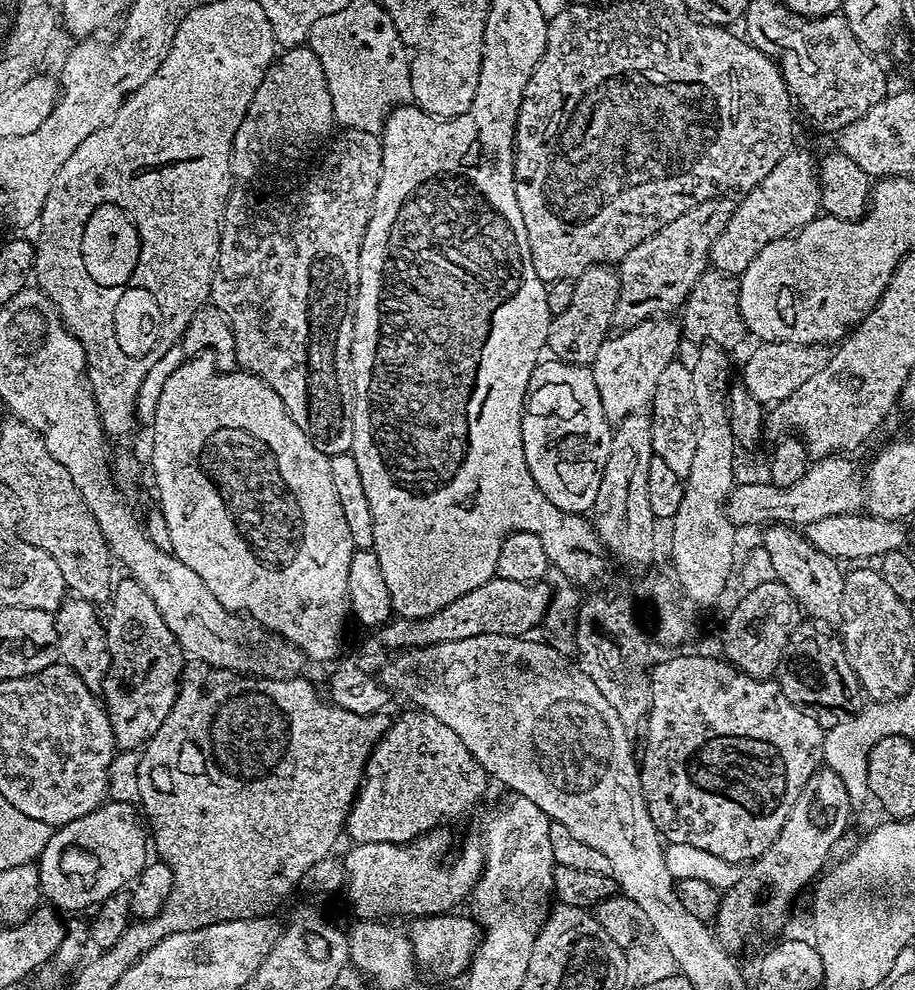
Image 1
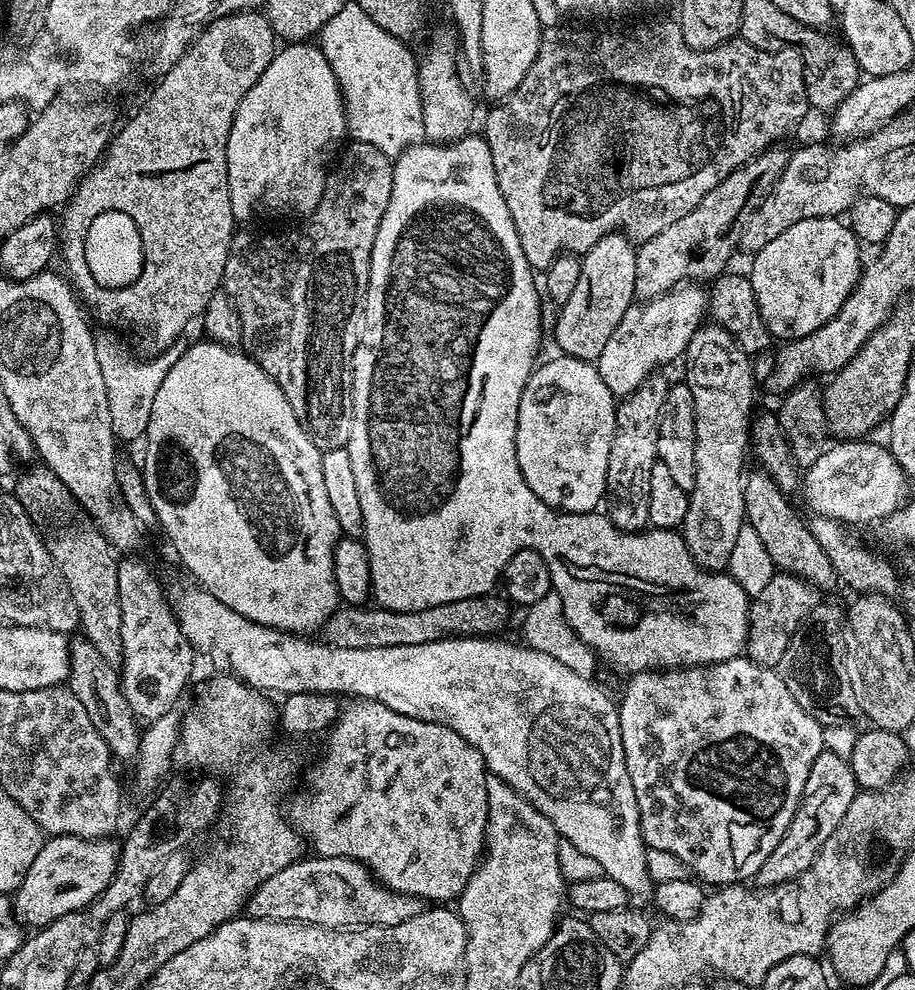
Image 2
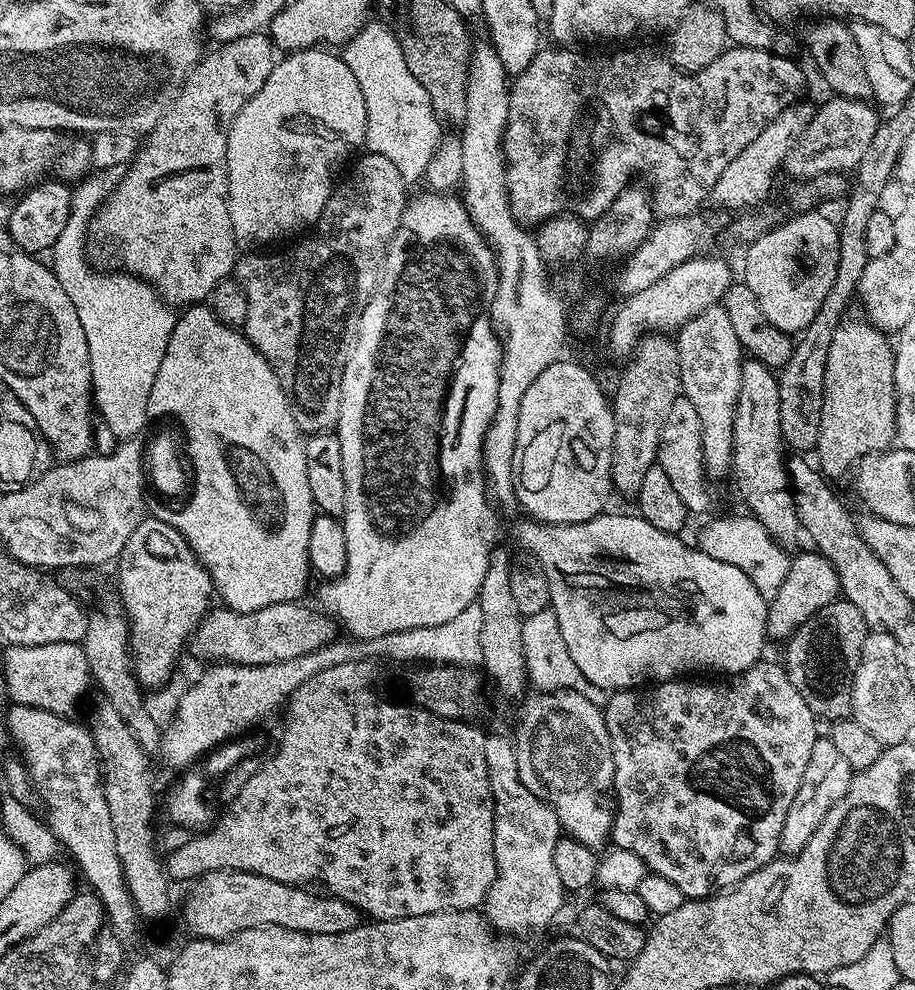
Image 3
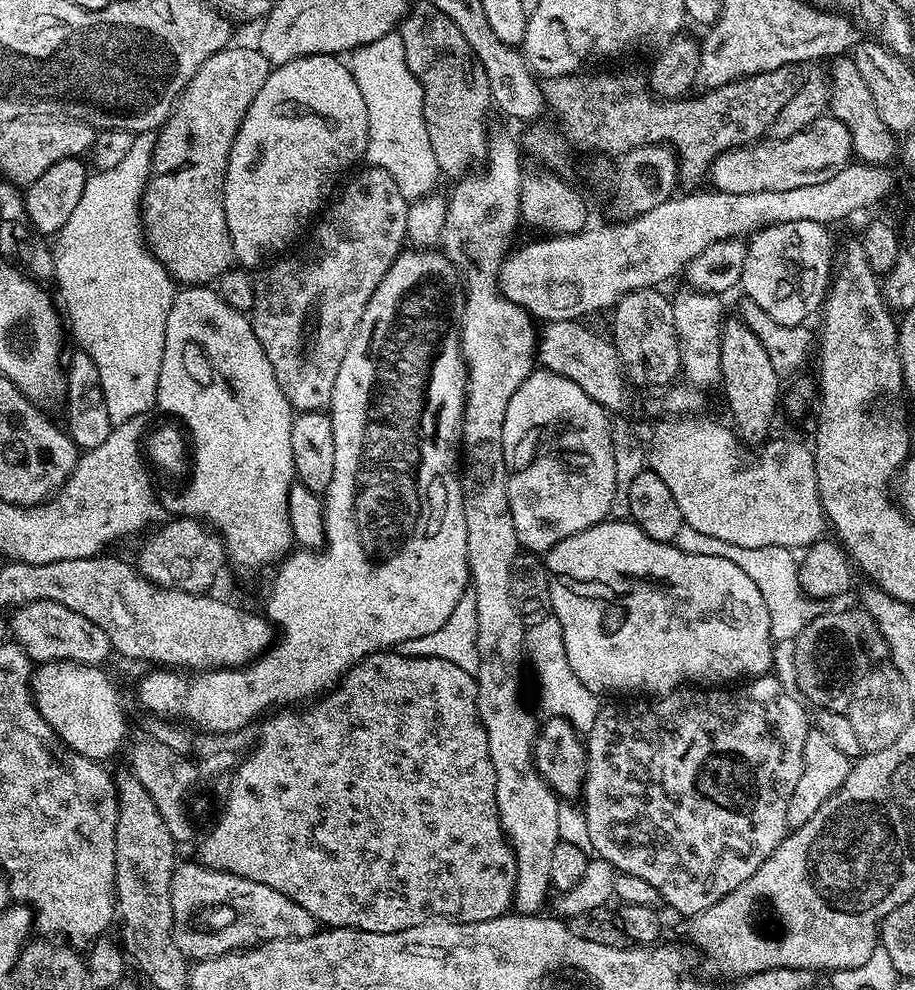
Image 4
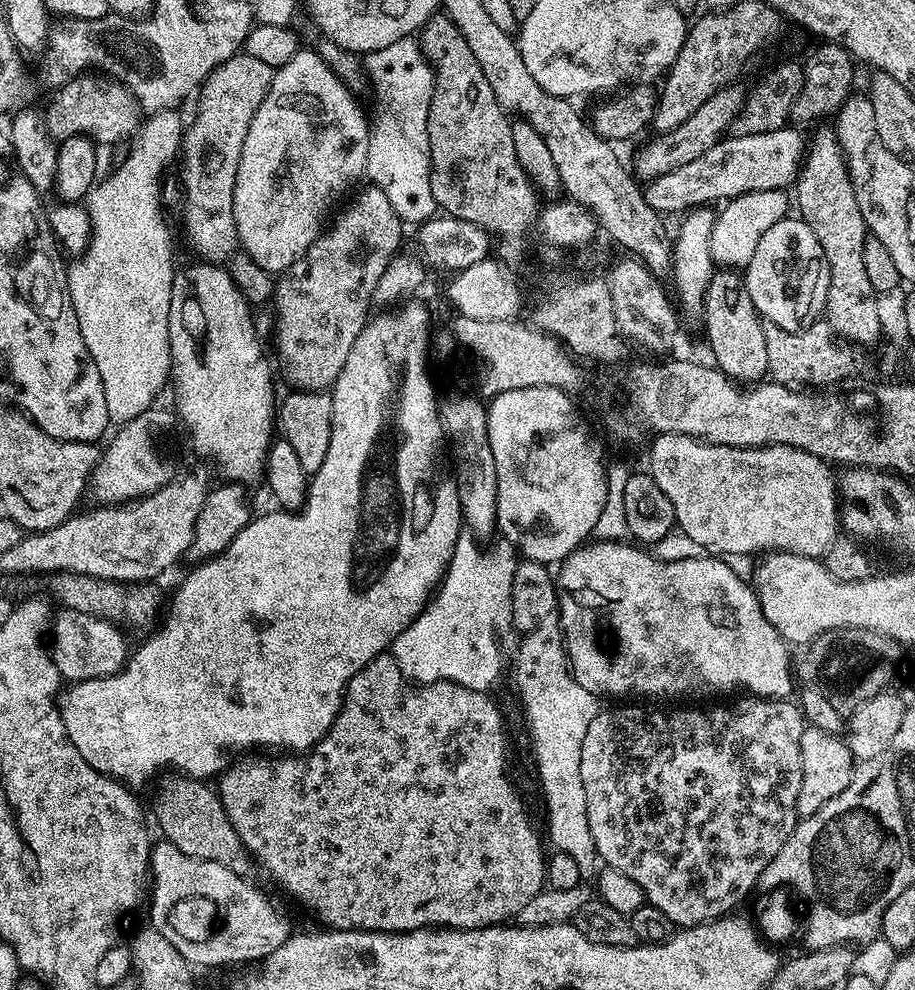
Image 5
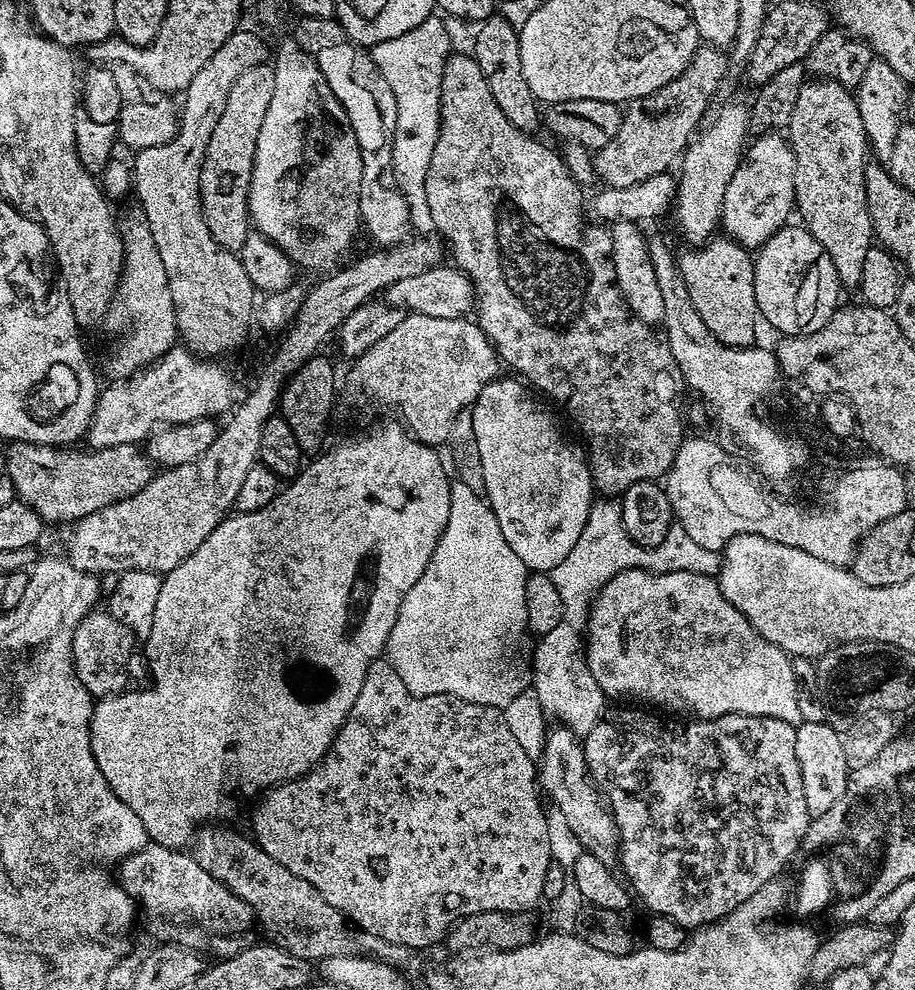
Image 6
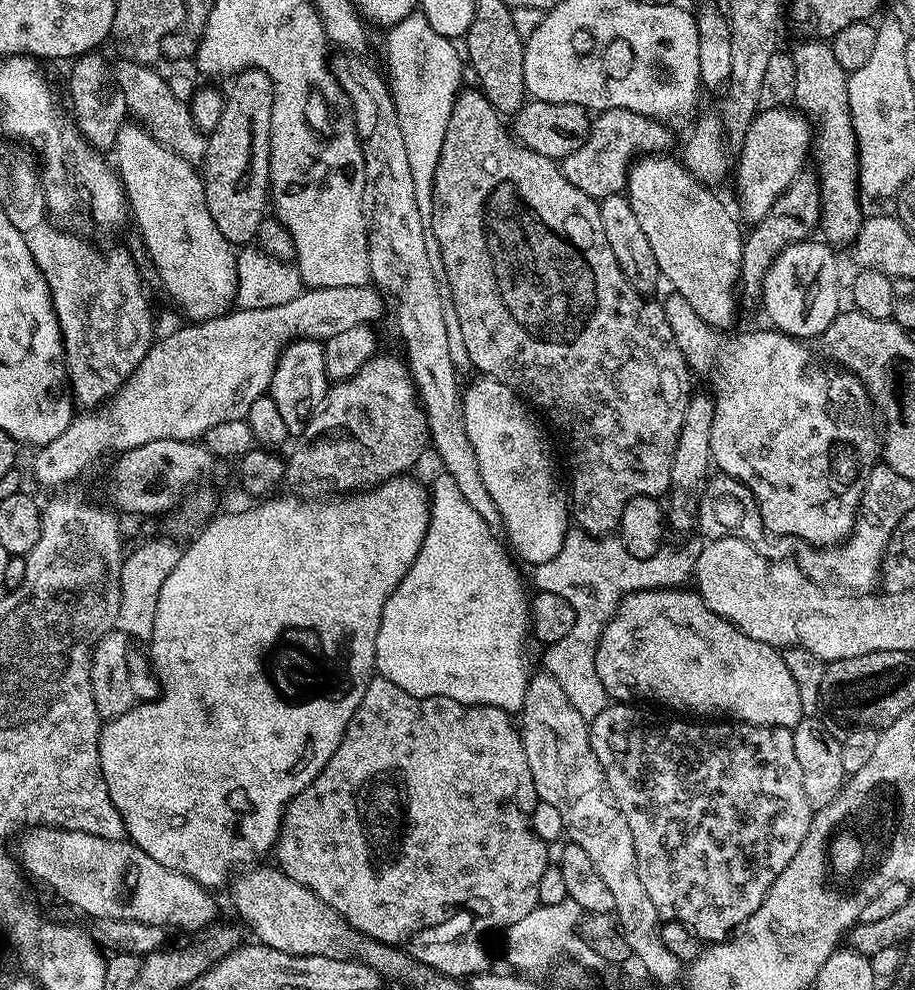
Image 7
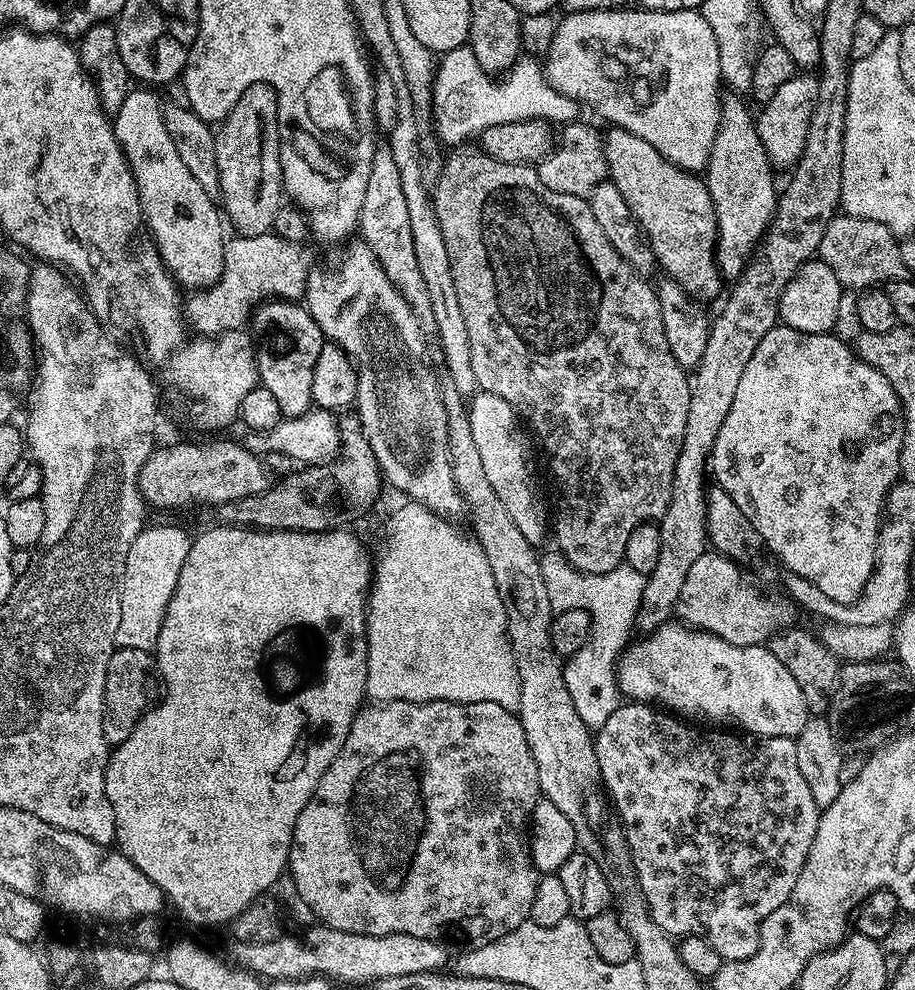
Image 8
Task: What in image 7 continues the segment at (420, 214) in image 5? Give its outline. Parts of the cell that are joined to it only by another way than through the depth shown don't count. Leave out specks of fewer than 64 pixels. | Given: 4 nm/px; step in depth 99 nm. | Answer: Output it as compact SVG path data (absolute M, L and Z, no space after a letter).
M419 10L402 18L402 22L391 25L387 32L388 37L384 40L384 56L388 59L386 79L398 110L402 142L406 142L406 162L410 162L410 178L414 178L418 214L422 214L422 222L428 226L432 223L432 187L438 170L438 158L442 154L446 126L450 126L454 102L462 88L462 52L452 45L455 43L449 37L431 28L430 22L426 22L423 12Z

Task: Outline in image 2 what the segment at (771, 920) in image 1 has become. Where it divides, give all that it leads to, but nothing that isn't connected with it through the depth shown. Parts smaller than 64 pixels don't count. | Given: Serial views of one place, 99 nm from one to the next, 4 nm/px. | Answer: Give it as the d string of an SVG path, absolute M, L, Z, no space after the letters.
M827 750L814 758L814 766L810 766L810 778L806 778L806 786L802 790L802 798L798 802L798 810L786 830L782 834L782 842L774 846L770 858L762 862L760 871L754 880L757 885L771 886L793 880L802 870L806 870L814 862L818 850L826 846L826 838L838 830L838 822L842 822L842 814L846 814L850 802L854 802L858 785L854 778L851 763L845 757Z

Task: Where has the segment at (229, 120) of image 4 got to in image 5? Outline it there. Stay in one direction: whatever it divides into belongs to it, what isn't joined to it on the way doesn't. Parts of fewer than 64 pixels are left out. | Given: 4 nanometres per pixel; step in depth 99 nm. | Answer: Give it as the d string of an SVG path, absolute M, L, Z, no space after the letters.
M237 54L226 62L222 62L204 79L204 83L199 85L198 97L200 105L196 108L196 117L184 129L184 142L182 145L182 160L184 156L184 232L188 235L188 244L197 252L199 259L204 262L223 265L238 250L238 230L234 226L234 182L238 178L238 158L242 158L242 146L248 143L250 133L257 123L260 115L260 107L268 93L268 87L272 84L274 70L266 62L247 54Z

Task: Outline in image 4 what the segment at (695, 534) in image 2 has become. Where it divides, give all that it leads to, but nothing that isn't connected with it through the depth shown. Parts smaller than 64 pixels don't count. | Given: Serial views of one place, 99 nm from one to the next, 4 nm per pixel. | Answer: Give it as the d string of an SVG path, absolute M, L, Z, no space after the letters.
M691 290L671 297L674 314L674 330L680 343L680 366L687 383L695 388L709 390L720 384L722 370L722 330L726 313L719 295L711 292Z

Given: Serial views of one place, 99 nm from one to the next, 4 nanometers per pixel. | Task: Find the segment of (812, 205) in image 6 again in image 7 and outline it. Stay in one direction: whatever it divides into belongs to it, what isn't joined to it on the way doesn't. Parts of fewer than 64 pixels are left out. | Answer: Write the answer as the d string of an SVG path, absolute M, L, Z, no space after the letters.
M807 38L790 48L794 58L795 107L809 121L814 122L814 140L820 143L820 227L823 239L829 245L851 245L862 223L859 182L859 146L856 144L854 126L851 124L850 100L847 98L849 73L838 66L831 43L820 38Z

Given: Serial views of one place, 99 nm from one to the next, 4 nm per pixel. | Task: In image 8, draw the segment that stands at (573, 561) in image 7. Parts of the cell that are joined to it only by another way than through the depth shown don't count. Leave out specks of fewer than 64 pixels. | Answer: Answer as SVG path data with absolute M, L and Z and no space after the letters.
M551 551L540 556L540 565L542 566L542 578L546 578L546 590L551 592L553 601L560 606L581 608L592 615L588 641L580 650L567 657L563 661L563 666L566 690L570 690L570 699L574 701L574 710L578 710L578 718L582 718L582 722L590 730L598 730L606 726L610 714L614 714L614 710L618 710L622 703L620 688L616 685L616 662L629 641L628 631L633 631L638 606L642 602L642 590L646 576L645 573L634 570L623 562L609 572L600 574L579 572L577 568L572 567L568 559L560 555L559 551Z

